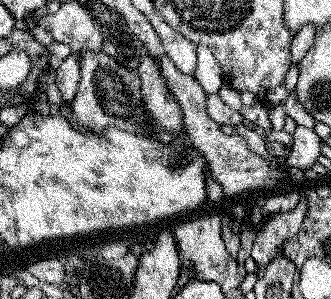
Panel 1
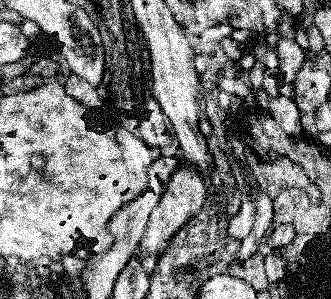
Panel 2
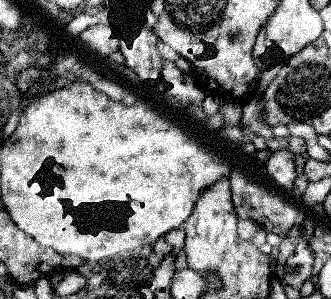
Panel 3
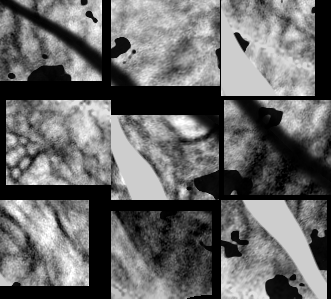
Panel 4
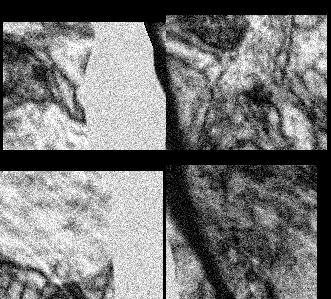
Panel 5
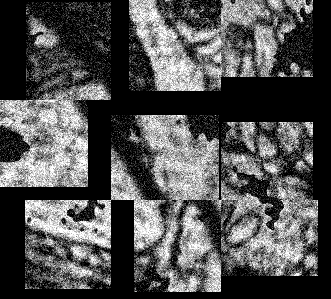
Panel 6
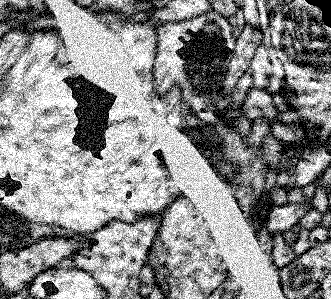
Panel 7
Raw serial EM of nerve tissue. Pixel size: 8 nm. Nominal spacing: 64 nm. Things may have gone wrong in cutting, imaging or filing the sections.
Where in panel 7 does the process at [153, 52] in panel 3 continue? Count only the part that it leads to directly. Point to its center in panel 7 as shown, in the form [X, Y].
[245, 47]

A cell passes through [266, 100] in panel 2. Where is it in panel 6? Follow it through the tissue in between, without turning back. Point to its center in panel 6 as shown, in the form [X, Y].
[267, 146]

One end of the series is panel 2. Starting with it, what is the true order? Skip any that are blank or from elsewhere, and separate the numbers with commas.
2, 6, 4, 5, 1, 7, 3

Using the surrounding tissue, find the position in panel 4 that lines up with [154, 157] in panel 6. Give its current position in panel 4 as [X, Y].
[59, 229]

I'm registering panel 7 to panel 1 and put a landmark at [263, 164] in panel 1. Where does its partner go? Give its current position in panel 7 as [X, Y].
[251, 198]

